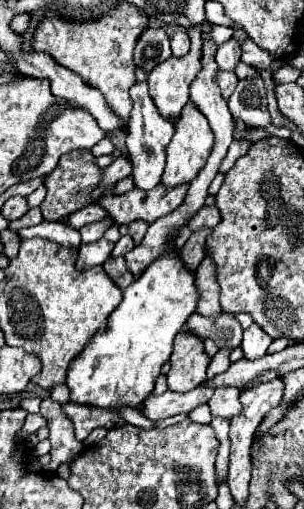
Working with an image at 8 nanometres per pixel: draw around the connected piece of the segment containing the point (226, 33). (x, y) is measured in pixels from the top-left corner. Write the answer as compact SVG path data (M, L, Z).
M214 26L209 34L209 37L214 40L217 46L219 46L232 37L233 30L226 26Z

